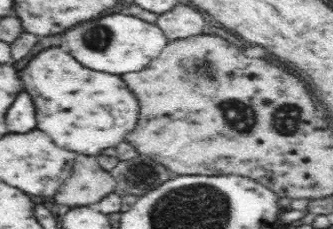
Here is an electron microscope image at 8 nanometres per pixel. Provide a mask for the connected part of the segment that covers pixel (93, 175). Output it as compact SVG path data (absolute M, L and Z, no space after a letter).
M79 156L79 162L75 162L75 174L63 182L63 190L55 194L55 200L65 206L87 206L99 202L113 190L115 178L99 166L97 158Z

